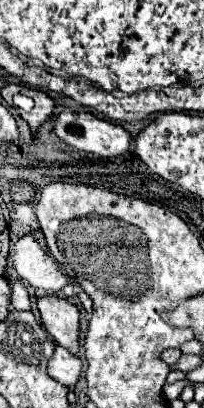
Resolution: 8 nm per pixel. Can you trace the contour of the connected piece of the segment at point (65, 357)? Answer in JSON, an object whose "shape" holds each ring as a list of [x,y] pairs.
{"shape":[[[58,345],[54,349],[52,359],[48,361],[48,375],[70,389],[78,383],[80,371],[82,371],[82,361]]]}

